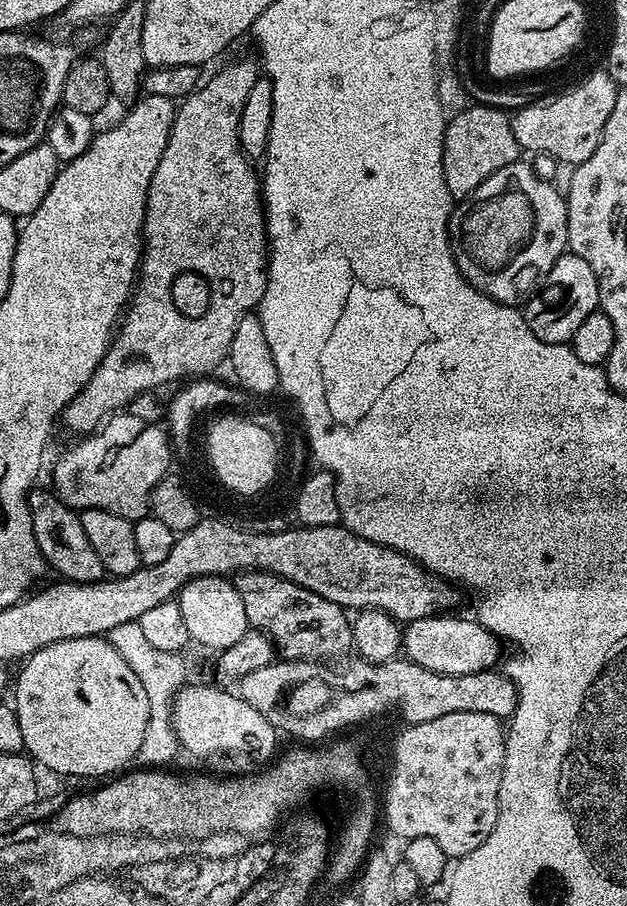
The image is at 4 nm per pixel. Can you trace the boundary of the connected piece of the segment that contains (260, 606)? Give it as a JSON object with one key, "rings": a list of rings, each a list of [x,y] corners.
{"rings":[[[249,570],[237,575],[234,580],[242,606],[246,606],[246,618],[255,631],[268,637],[269,641],[280,651],[279,655],[286,660],[327,661],[327,656],[344,656],[353,651],[352,622],[349,613],[339,608],[334,602],[306,590],[289,580],[283,580],[272,572]]]}

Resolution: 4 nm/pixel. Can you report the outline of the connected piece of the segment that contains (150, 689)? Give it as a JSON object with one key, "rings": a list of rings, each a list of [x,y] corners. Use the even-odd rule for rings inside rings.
{"rings":[[[136,620],[124,622],[106,634],[106,639],[118,650],[130,665],[130,670],[141,679],[145,687],[148,704],[148,718],[145,737],[138,746],[135,763],[139,767],[165,767],[180,752],[176,732],[172,728],[172,702],[180,688],[187,683],[186,662],[180,652],[157,649],[144,635],[142,626]]]}

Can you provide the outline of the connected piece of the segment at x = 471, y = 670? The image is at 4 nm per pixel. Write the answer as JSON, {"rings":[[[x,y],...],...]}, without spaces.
{"rings":[[[437,614],[411,621],[402,632],[403,655],[426,670],[434,670],[434,674],[478,674],[495,669],[501,641],[483,628],[479,620],[463,620],[452,615],[456,614]]]}

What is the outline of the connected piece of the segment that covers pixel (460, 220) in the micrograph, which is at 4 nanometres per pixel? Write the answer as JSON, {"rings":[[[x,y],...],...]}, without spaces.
{"rings":[[[517,162],[510,166],[502,166],[502,170],[494,170],[494,174],[490,174],[490,178],[486,178],[486,182],[482,182],[482,186],[478,186],[478,190],[474,190],[466,197],[463,197],[453,207],[452,217],[448,219],[448,240],[452,244],[452,253],[456,259],[458,270],[463,274],[464,280],[470,282],[470,286],[474,286],[478,292],[486,294],[490,298],[498,301],[499,304],[510,304],[520,306],[525,303],[526,298],[540,291],[544,279],[550,274],[550,270],[554,266],[554,262],[559,256],[563,256],[568,247],[568,202],[563,191],[560,192],[548,180],[543,180],[530,165],[525,162]]]}

